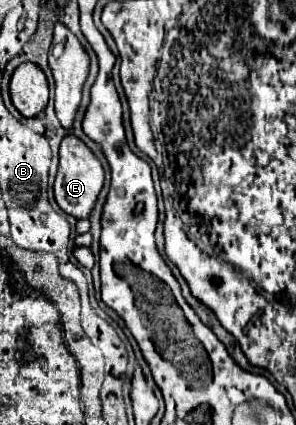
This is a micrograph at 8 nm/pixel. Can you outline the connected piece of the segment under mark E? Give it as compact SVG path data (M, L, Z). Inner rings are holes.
M73 133L65 135L65 139L61 141L61 147L59 147L59 167L57 167L57 177L55 177L57 205L65 213L69 213L77 219L89 217L101 187L103 187L103 167L101 167L99 159L93 155L93 151L79 137L75 137Z

